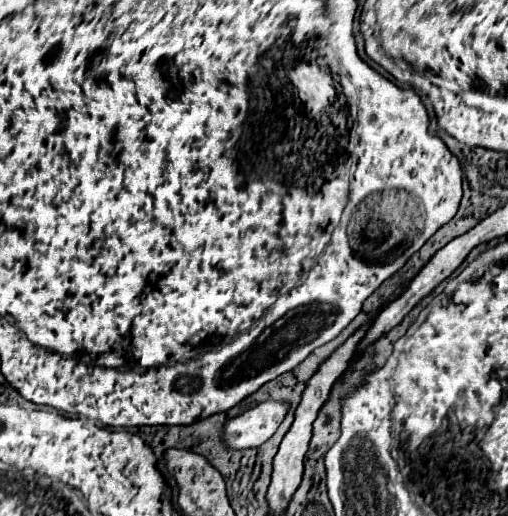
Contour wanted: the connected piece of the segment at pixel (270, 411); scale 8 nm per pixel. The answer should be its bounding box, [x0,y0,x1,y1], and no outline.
[223,401,289,449]

